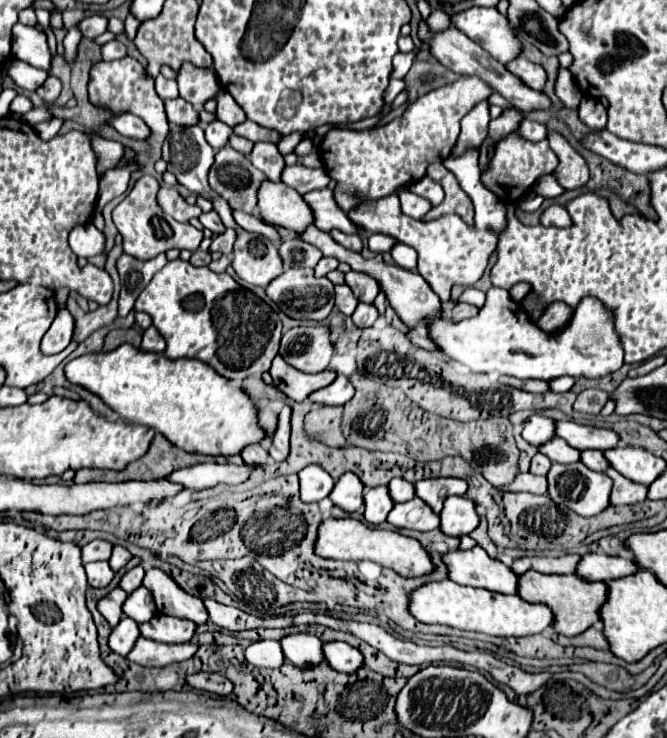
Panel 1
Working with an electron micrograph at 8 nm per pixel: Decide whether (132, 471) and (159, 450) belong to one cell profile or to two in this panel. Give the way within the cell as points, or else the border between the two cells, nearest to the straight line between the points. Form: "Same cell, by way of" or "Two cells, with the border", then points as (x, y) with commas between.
Same cell, by way of (144, 460)

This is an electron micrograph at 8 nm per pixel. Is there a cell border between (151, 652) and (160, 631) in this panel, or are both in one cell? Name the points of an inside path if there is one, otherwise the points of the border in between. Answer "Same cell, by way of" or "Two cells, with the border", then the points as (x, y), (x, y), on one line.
Two cells, with the border (141, 636), (145, 637), (146, 639), (152, 639), (152, 641), (155, 642), (167, 644), (182, 644), (190, 642)

